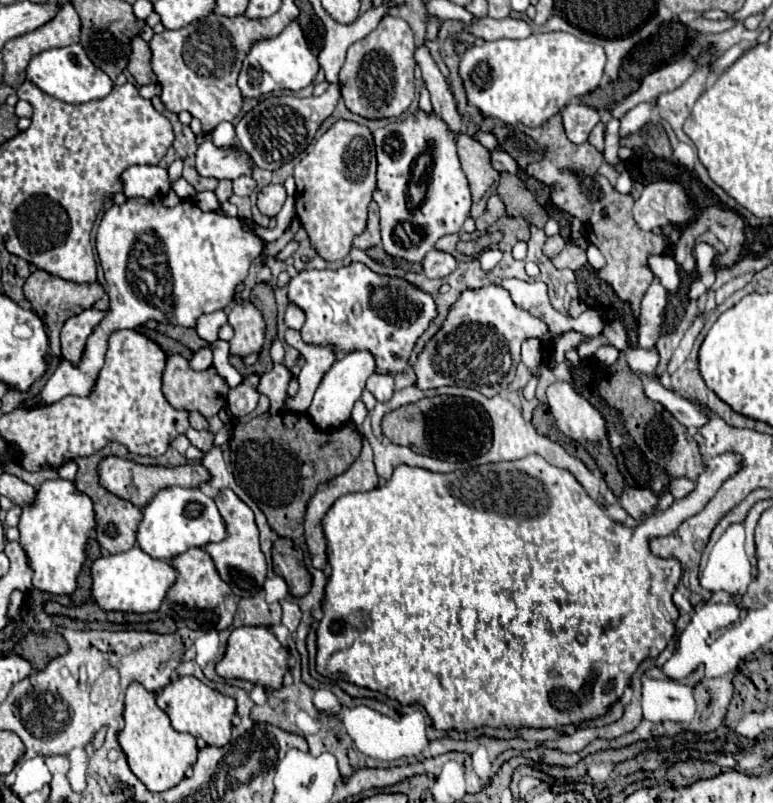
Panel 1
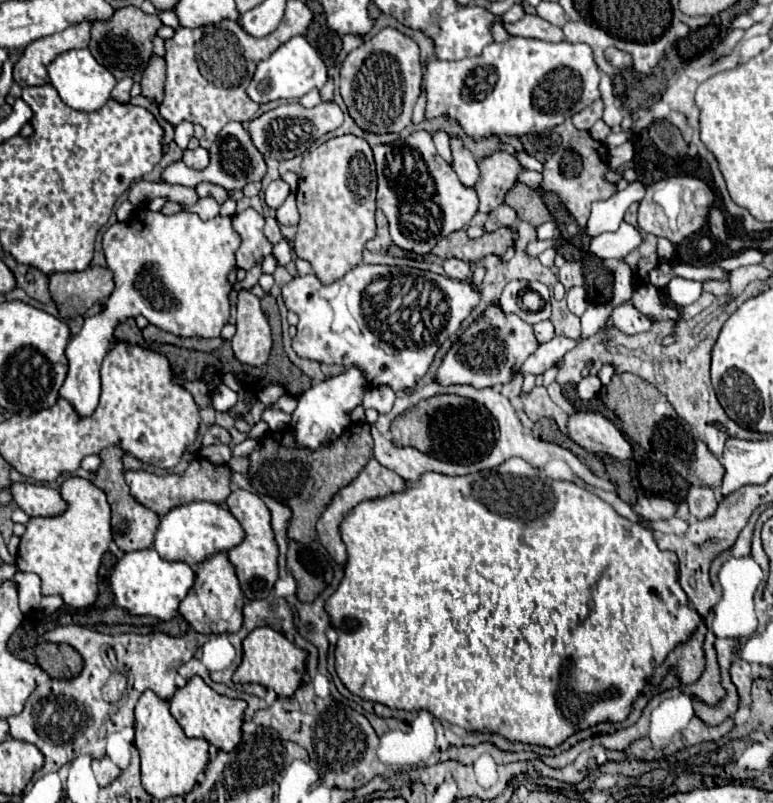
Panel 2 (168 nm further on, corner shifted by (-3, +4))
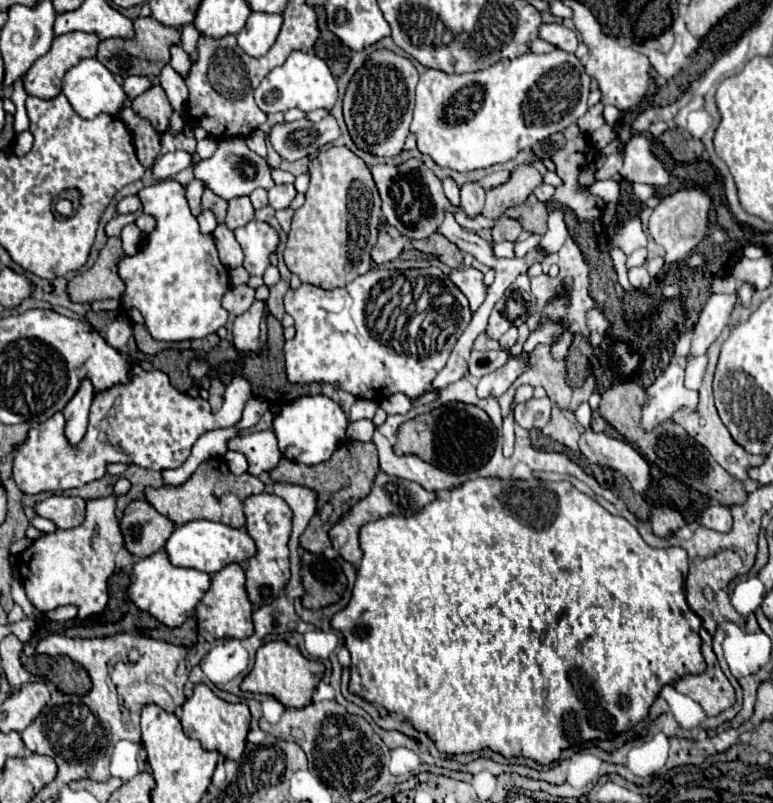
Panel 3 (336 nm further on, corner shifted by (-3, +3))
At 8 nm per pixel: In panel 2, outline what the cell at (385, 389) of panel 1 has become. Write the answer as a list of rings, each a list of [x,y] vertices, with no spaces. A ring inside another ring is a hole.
[[[377,386],[365,392],[363,408],[373,408],[379,414],[387,414],[393,408],[393,402],[395,402],[395,392],[387,386]]]

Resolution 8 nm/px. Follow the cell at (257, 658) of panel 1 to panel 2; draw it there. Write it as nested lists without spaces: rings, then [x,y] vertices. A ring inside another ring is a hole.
[[[269,626],[253,630],[243,640],[243,662],[233,674],[235,684],[261,684],[269,690],[275,690],[277,696],[291,698],[295,690],[301,686],[305,668],[307,668],[307,652],[291,644],[281,632],[275,632]]]

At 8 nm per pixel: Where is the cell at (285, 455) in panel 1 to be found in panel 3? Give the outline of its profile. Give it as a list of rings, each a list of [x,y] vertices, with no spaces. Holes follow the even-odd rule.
[[[347,439],[331,455],[331,459],[323,461],[321,465],[303,465],[303,463],[289,461],[289,459],[281,457],[279,465],[269,471],[269,477],[275,483],[301,485],[301,487],[309,487],[311,491],[317,493],[317,513],[311,519],[311,525],[299,537],[299,543],[301,543],[303,549],[307,549],[311,553],[321,553],[325,547],[331,545],[329,537],[327,537],[329,527],[333,527],[339,521],[339,517],[347,509],[351,509],[351,505],[355,505],[355,501],[363,499],[369,493],[371,481],[375,479],[377,471],[379,471],[379,463],[377,463],[377,447],[375,447],[375,443],[373,441],[361,443],[361,441]],[[325,523],[331,523],[331,525],[325,525]]]

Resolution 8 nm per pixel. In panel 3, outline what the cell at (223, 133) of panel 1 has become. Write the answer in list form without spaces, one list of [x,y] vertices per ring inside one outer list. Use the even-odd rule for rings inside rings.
[[[227,137],[227,139],[219,141],[213,157],[201,159],[195,165],[193,175],[195,175],[195,179],[199,179],[205,185],[205,189],[211,189],[215,195],[219,195],[225,201],[249,195],[257,187],[271,189],[275,185],[267,161],[261,155],[257,155],[255,151],[251,151],[243,137]]]

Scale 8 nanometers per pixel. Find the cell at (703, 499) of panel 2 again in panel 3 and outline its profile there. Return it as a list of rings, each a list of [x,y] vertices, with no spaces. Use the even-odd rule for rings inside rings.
[[[711,503],[703,509],[701,517],[699,517],[699,523],[709,527],[709,529],[715,529],[715,531],[727,531],[731,529],[731,513],[729,513],[729,507],[721,505],[721,503]]]

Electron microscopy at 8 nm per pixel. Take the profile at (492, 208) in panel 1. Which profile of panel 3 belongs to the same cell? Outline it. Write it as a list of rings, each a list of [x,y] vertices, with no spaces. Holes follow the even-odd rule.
[[[501,215],[499,219],[495,219],[495,227],[493,227],[493,241],[499,243],[499,241],[515,241],[521,233],[521,225],[517,219],[511,219],[511,217],[505,217]]]

